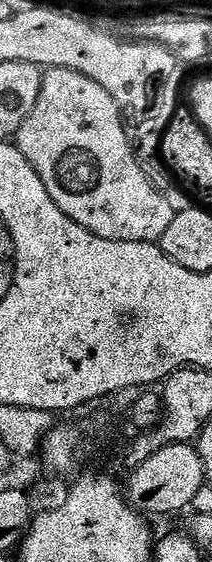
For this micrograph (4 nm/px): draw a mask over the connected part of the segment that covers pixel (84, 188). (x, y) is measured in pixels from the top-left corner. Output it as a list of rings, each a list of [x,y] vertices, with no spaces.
[[[47,69],[41,95],[17,134],[17,147],[41,175],[53,203],[101,239],[158,243],[175,212],[145,175],[125,135],[123,116],[102,83],[77,71]]]

